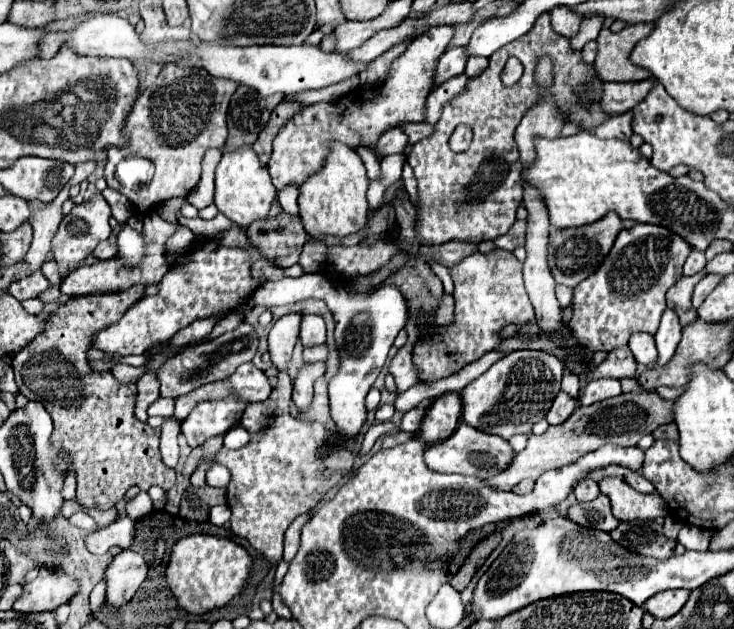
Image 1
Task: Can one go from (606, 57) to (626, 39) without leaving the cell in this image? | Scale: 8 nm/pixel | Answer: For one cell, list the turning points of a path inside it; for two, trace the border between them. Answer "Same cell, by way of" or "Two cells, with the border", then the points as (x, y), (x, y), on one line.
Same cell, by way of (614, 45)

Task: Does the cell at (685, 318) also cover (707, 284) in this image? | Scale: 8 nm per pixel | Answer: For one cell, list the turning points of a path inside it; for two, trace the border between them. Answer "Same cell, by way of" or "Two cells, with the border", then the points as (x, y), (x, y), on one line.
Two cells, with the border (697, 310), (694, 309), (694, 306), (691, 302), (691, 298), (694, 287), (703, 279), (704, 274)

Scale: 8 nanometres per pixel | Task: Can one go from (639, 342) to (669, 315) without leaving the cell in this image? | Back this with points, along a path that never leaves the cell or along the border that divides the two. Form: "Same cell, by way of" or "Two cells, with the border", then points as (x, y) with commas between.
Two cells, with the border (654, 336), (656, 349), (658, 350), (658, 358), (655, 366)

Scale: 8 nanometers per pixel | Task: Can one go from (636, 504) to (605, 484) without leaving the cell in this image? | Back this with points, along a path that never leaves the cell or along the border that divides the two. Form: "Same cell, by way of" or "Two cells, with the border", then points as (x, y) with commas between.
Same cell, by way of (620, 499)

